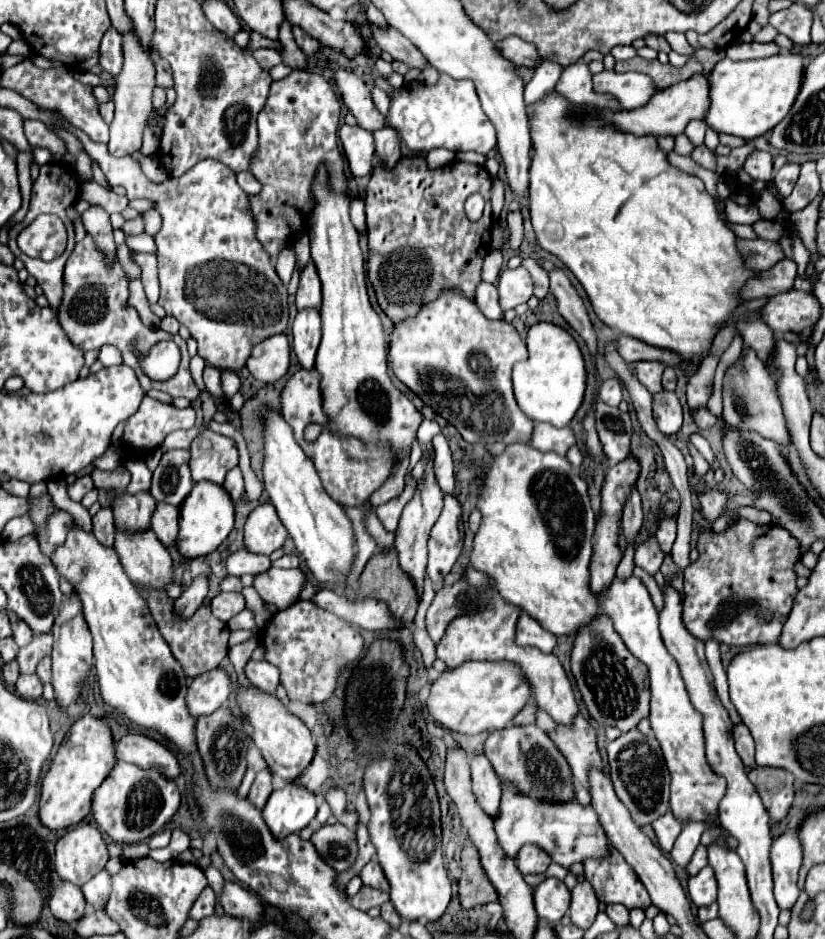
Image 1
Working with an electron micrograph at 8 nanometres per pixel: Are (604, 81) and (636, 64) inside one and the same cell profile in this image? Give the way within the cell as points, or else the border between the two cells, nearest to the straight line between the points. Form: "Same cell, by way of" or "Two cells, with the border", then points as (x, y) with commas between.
Two cells, with the border (614, 71), (633, 71), (640, 72), (641, 74), (646, 74), (648, 77), (652, 78), (652, 81), (654, 81), (654, 83), (659, 88)

